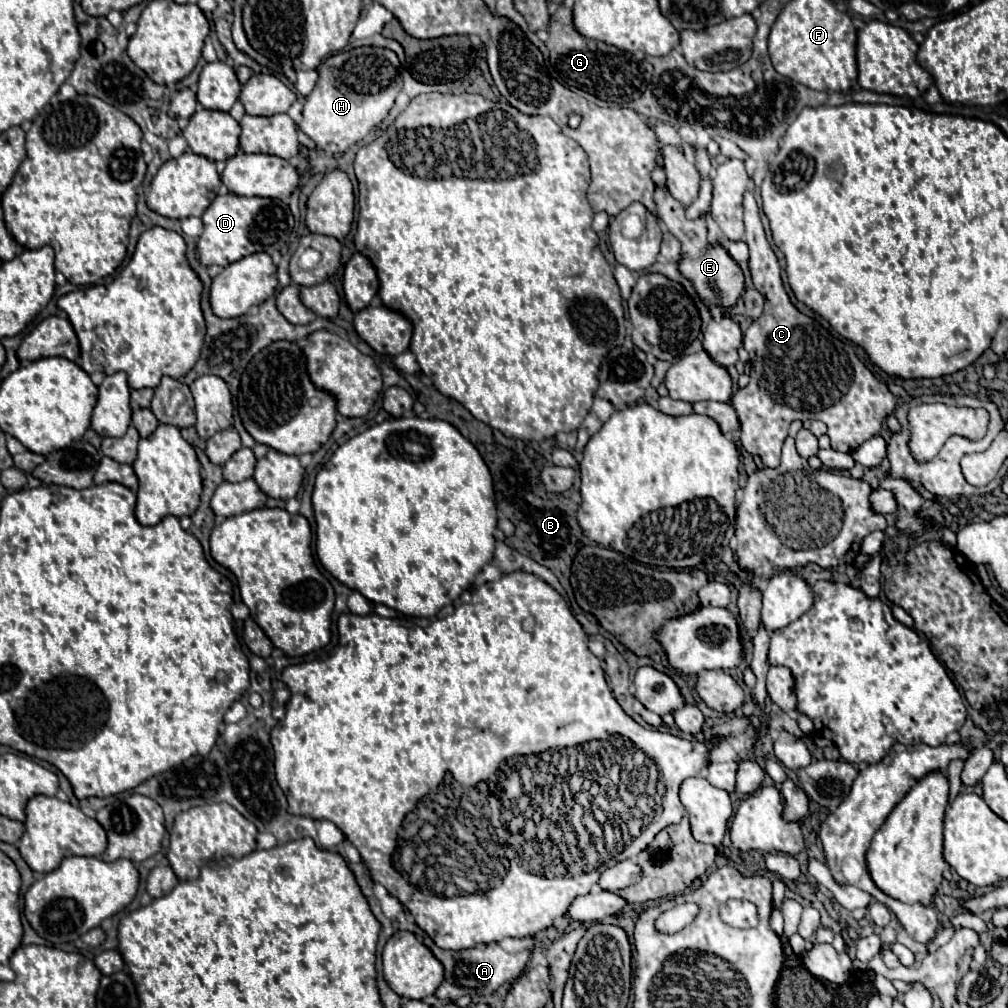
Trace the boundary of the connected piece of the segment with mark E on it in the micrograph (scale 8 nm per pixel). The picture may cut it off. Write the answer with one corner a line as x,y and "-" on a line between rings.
657,187
657,191
655,191
655,203
657,203
659,217
663,219
663,223
667,225
667,229
681,243
681,259
677,261
679,273
693,283
699,299
703,301
703,305
707,309
711,309
713,305
717,305
723,311
731,311
737,305
737,301
743,297
745,277
743,277
741,267
729,257
729,253
719,243
713,243
709,239
707,215
699,215
693,221
685,219
685,207
679,201
675,201
673,195
665,187

